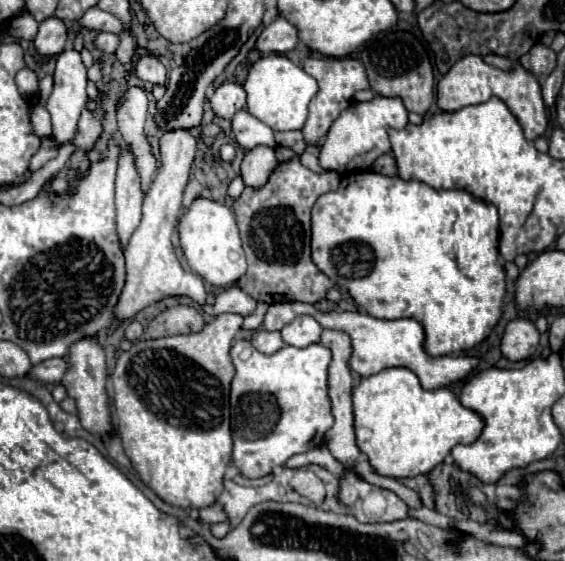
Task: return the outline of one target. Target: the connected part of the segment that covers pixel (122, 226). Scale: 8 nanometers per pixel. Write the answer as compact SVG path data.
M124 151L116 175L116 233L122 249L142 219L142 201L140 177L136 177L136 169L132 169L132 153Z

